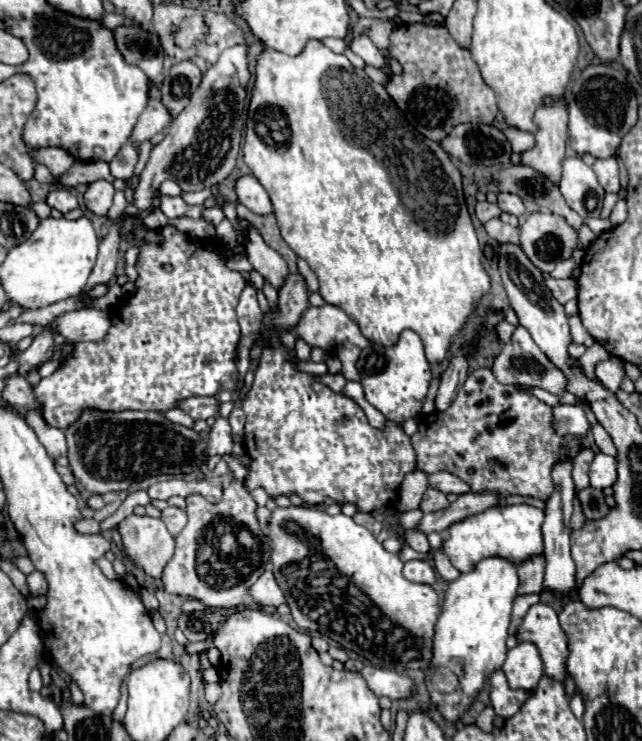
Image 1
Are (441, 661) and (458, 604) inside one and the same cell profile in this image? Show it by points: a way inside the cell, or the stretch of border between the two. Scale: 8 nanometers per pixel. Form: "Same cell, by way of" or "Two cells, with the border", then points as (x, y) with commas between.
Same cell, by way of (446, 639)

